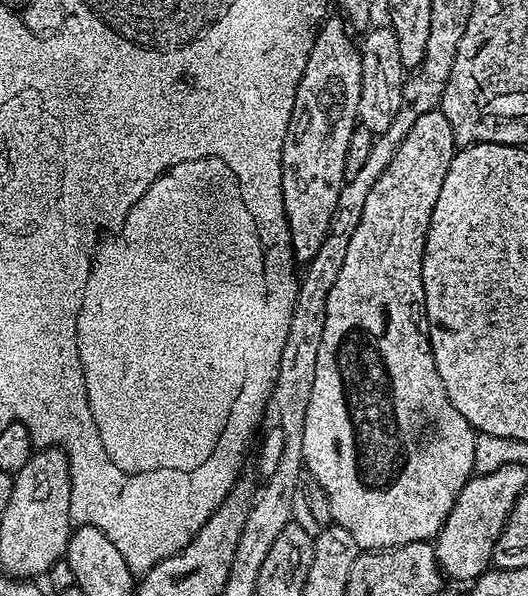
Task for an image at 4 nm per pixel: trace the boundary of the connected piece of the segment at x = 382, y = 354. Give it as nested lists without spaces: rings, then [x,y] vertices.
[[[440,109],[419,116],[419,120],[411,124],[411,132],[403,136],[403,144],[399,144],[391,164],[387,164],[383,176],[375,180],[375,186],[371,188],[367,200],[363,203],[359,228],[355,228],[355,236],[351,236],[351,244],[347,244],[347,257],[343,259],[343,268],[331,288],[331,296],[327,296],[327,320],[323,320],[323,341],[319,343],[319,360],[315,363],[315,388],[311,388],[311,404],[307,404],[307,420],[303,424],[303,460],[305,470],[321,485],[323,492],[327,492],[327,504],[331,504],[334,523],[347,528],[347,532],[355,536],[355,544],[361,552],[436,539],[459,492],[469,483],[470,478],[474,477],[475,440],[478,431],[461,415],[459,408],[451,404],[447,388],[443,388],[443,380],[439,380],[433,349],[429,346],[426,331],[423,329],[423,248],[429,231],[431,212],[435,208],[435,200],[439,200],[439,188],[443,188],[443,179],[447,177],[447,168],[451,168],[454,153],[451,124],[447,124],[447,116],[443,116]]]

